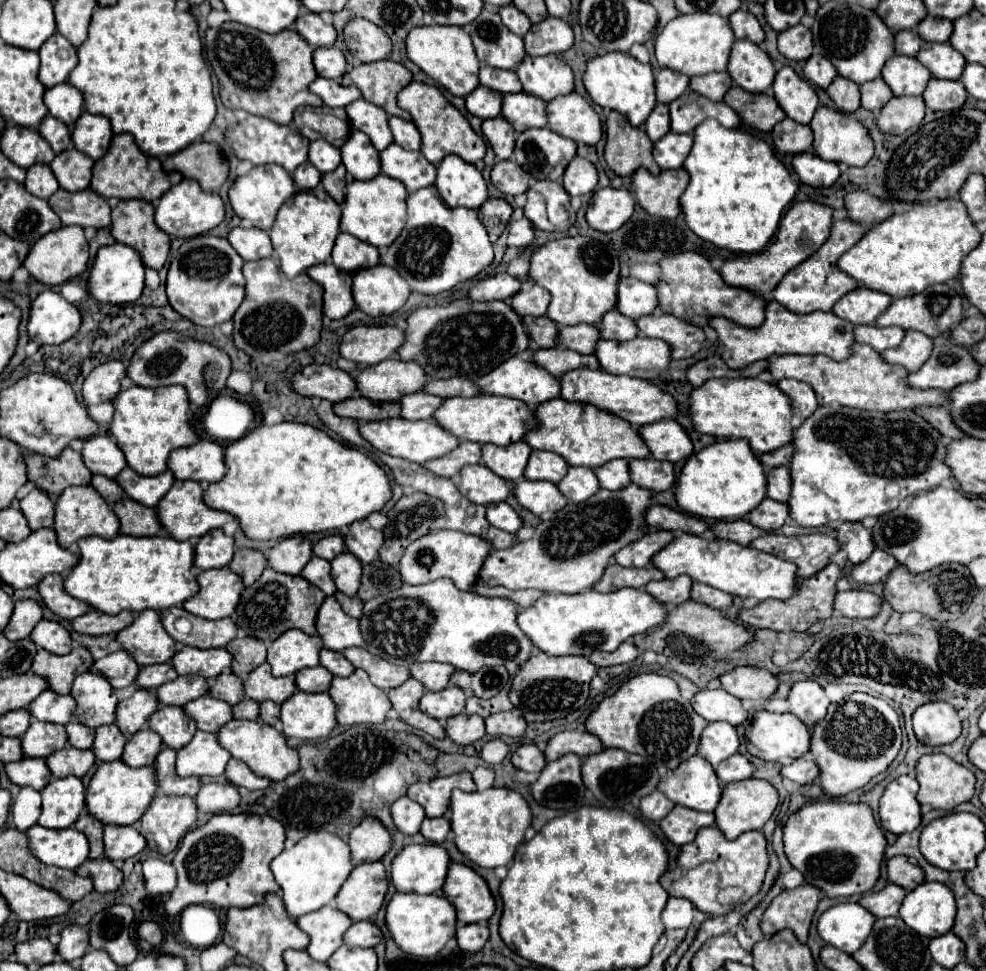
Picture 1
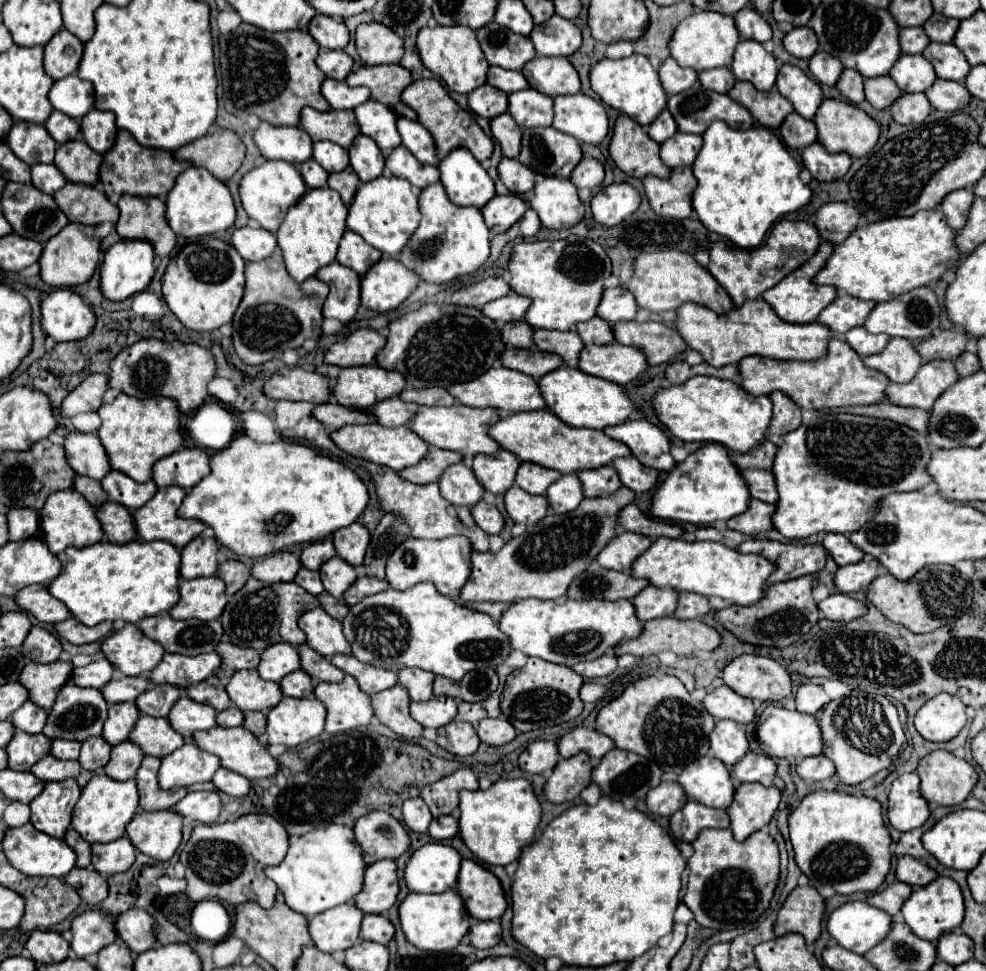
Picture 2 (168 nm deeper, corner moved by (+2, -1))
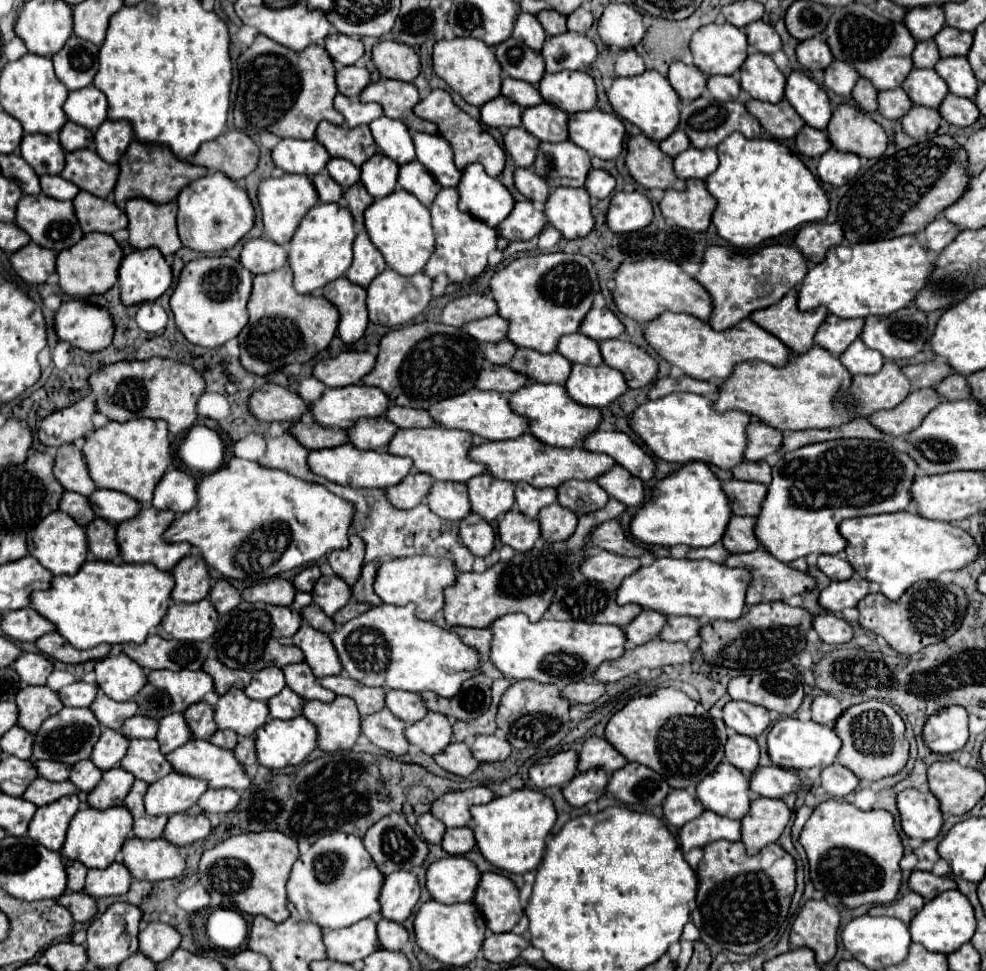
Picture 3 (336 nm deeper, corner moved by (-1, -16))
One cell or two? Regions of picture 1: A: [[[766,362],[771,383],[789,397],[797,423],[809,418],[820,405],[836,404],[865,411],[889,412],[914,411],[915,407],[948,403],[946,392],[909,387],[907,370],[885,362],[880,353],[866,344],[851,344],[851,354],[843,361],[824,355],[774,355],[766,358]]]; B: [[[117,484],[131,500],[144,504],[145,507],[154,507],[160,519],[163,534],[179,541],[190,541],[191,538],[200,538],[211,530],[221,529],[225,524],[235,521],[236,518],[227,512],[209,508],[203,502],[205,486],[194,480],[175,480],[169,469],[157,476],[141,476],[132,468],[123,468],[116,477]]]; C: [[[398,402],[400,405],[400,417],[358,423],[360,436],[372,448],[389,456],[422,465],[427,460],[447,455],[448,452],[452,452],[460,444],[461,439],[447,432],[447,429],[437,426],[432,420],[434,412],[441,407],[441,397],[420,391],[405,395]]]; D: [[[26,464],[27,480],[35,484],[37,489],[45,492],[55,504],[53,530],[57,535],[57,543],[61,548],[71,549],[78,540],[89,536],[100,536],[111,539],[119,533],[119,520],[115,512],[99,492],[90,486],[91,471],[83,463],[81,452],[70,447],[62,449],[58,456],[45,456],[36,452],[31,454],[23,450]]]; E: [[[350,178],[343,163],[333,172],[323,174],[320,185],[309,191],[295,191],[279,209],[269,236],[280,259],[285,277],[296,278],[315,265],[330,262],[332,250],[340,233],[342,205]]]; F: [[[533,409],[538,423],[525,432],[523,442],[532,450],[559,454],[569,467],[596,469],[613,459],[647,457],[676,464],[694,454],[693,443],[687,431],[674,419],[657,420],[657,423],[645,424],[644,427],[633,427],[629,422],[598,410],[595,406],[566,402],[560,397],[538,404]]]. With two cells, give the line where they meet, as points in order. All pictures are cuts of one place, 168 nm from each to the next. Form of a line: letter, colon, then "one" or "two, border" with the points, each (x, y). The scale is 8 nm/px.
A: two, border (776, 384), (784, 378), (804, 381), (812, 389), (814, 396), (820, 404)
B: two, border (176, 480), (160, 498), (155, 507)
C: two, border (399, 417), (410, 420), (431, 419)
D: two, border (89, 485), (69, 485), (56, 498), (56, 501)
E: two, border (321, 184), (330, 195), (341, 205)
F: two, border (636, 427), (635, 430), (648, 449), (650, 456)

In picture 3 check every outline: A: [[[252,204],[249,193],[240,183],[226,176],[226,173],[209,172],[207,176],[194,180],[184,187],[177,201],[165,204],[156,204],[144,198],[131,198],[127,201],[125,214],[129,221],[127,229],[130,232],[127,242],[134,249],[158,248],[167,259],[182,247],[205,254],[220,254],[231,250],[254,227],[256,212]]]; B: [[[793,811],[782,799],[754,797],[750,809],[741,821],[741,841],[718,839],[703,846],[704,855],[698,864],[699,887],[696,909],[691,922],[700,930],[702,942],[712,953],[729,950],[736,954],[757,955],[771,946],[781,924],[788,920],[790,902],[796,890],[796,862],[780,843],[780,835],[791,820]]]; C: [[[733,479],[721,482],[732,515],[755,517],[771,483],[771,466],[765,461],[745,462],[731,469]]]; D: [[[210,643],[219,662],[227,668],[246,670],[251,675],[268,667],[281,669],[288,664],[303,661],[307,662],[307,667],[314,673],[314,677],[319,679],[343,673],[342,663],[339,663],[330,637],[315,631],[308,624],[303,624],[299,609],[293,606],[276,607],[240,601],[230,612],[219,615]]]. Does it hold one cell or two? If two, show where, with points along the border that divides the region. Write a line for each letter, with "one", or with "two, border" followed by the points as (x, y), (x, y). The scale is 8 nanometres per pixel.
A: two, border (177, 201), (176, 232), (183, 246)
B: two, border (741, 841), (748, 854), (756, 853), (769, 843), (777, 842)
C: two, border (733, 479), (758, 481), (766, 486)
D: two, border (303, 624), (291, 636), (283, 636), (279, 640), (296, 646), (302, 652), (303, 660)

